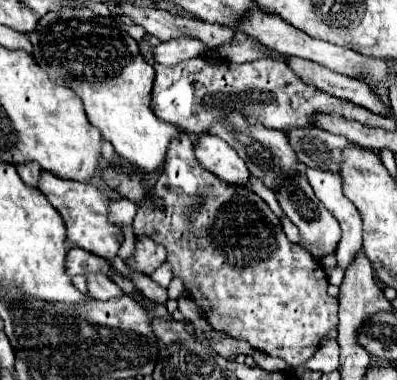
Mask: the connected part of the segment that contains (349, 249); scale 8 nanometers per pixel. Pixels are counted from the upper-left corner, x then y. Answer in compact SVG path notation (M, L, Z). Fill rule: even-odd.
M306 169L306 177L316 193L316 197L324 203L324 207L338 219L342 227L342 239L336 249L336 261L342 273L350 267L356 255L362 251L362 219L358 209L346 199L342 191L342 179L322 169Z

